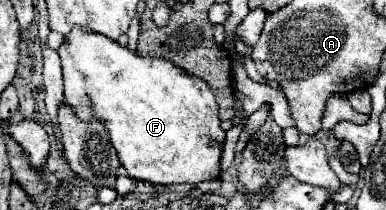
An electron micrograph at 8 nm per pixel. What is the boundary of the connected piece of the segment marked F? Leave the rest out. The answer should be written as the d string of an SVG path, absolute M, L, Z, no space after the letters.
M73 29L73 33L59 47L65 81L65 101L75 109L81 119L101 119L111 135L111 143L125 165L129 177L151 181L155 185L211 181L219 177L219 163L225 143L225 131L217 115L215 95L203 79L197 79L169 61L139 57L137 53L121 47L117 41L89 33L87 29Z

